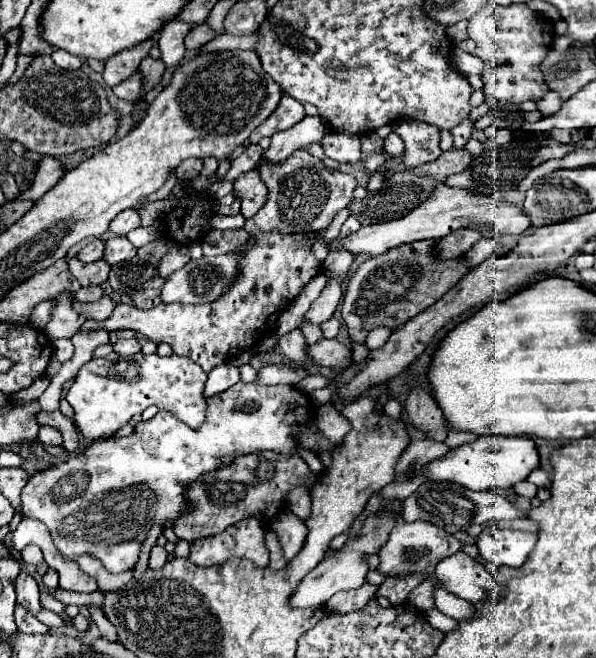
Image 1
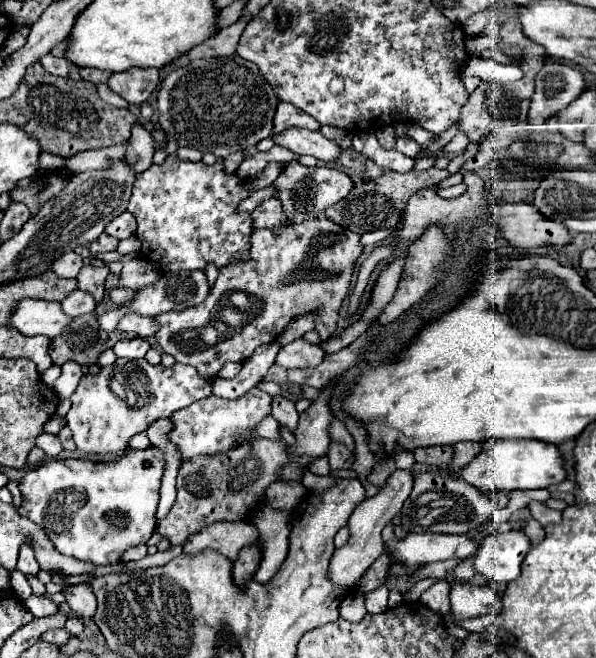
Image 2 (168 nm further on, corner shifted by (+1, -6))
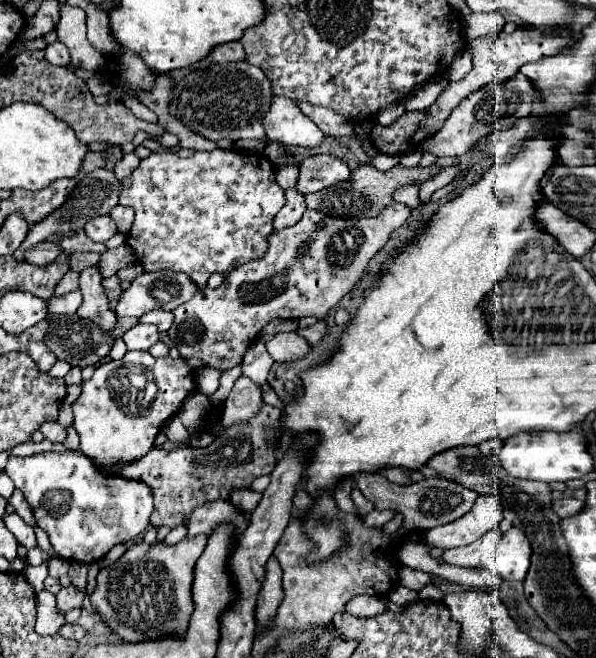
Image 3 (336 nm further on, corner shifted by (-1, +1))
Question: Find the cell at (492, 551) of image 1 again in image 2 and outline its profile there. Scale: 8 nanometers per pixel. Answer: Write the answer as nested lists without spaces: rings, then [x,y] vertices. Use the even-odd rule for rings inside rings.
[[[510,530],[506,534],[492,534],[482,540],[472,564],[488,580],[508,584],[520,576],[520,566],[528,550],[530,540],[524,532]]]

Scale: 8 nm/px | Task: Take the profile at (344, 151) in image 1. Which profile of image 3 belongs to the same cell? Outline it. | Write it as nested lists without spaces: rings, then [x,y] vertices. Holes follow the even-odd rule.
[[[274,97],[268,115],[262,121],[268,141],[280,141],[284,145],[296,145],[296,147],[318,147],[326,139],[326,135],[312,123],[300,109],[296,109],[296,103],[286,97]]]

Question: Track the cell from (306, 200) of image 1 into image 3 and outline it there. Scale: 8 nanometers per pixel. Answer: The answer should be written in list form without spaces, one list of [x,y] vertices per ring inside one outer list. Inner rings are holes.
[[[312,155],[300,163],[300,175],[296,181],[296,191],[308,195],[320,189],[326,189],[334,183],[348,181],[348,165],[334,155]]]

